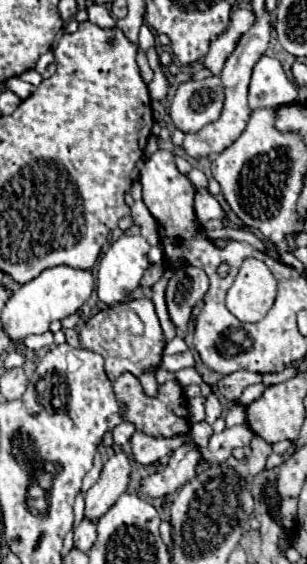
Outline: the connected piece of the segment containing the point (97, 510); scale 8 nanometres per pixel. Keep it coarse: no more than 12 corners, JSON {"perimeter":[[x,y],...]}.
{"perimeter":[[118,444],[86,492],[86,518],[96,520],[126,492],[130,460]]}

